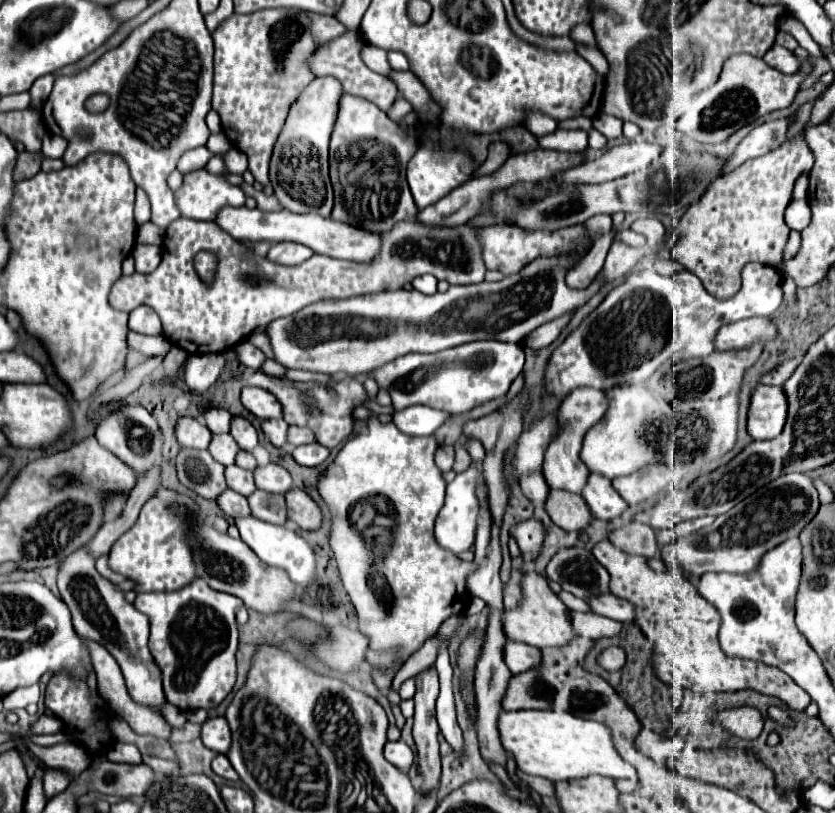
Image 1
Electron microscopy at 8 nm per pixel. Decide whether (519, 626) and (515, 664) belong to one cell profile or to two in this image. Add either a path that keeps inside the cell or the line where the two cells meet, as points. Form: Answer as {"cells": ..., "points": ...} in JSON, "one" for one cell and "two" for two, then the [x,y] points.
{"cells":"two","points":[[507,640],[512,640],[515,642],[524,642],[525,644],[530,644],[531,646],[534,646],[536,649],[540,649]]}

